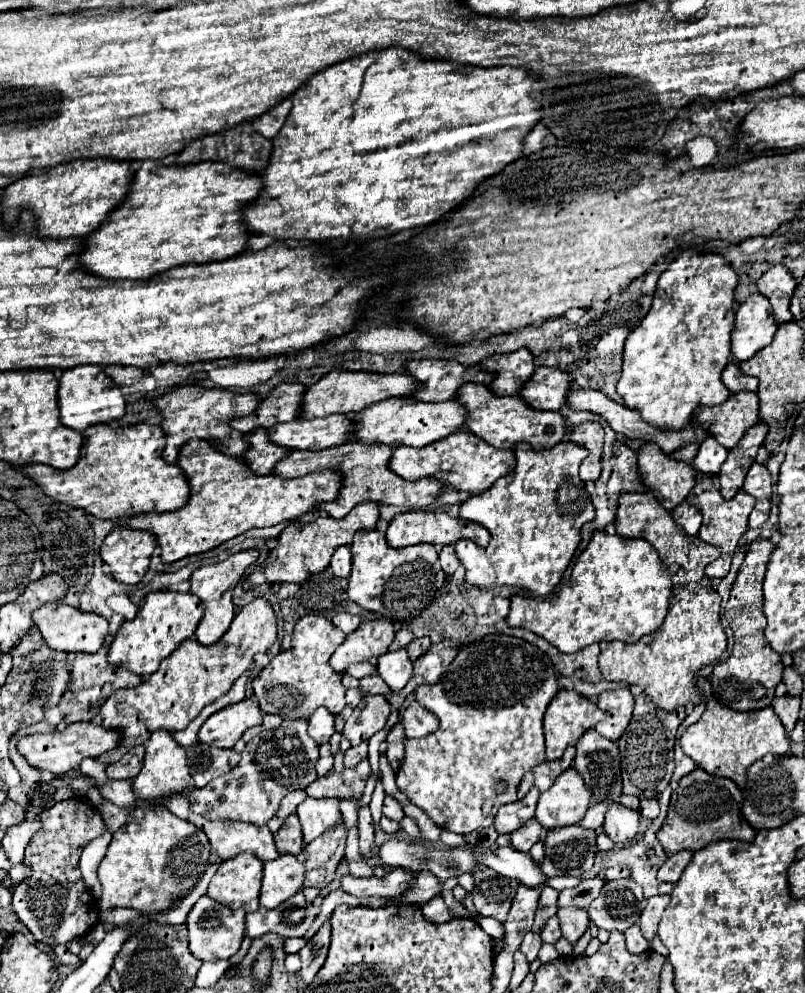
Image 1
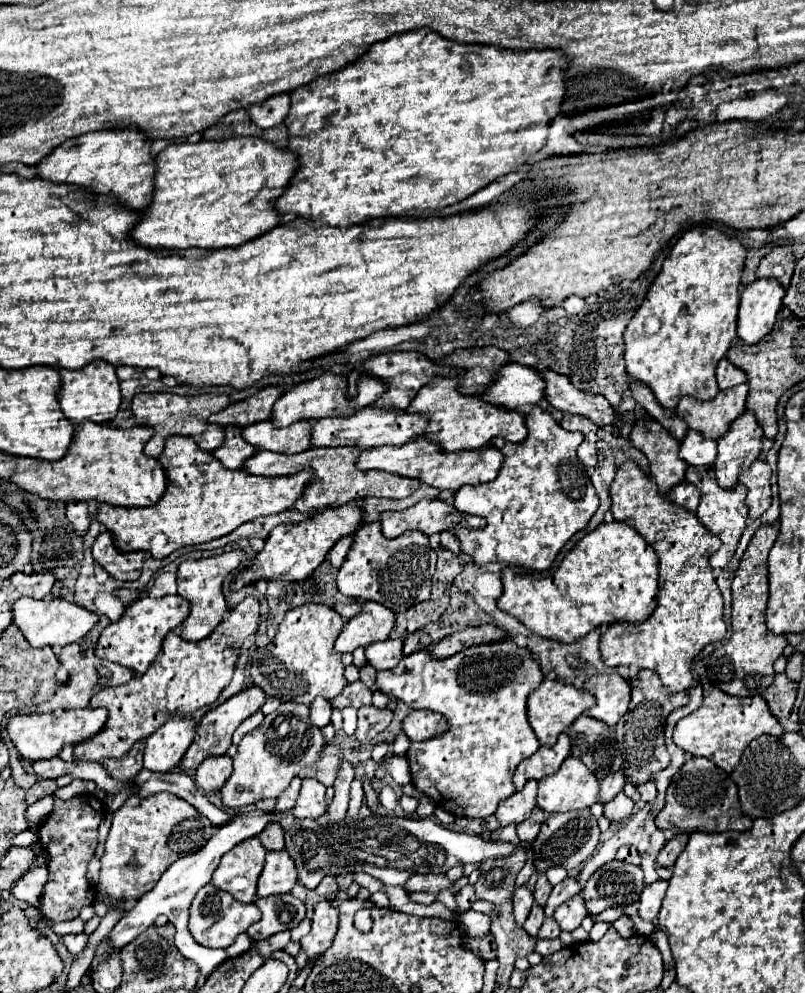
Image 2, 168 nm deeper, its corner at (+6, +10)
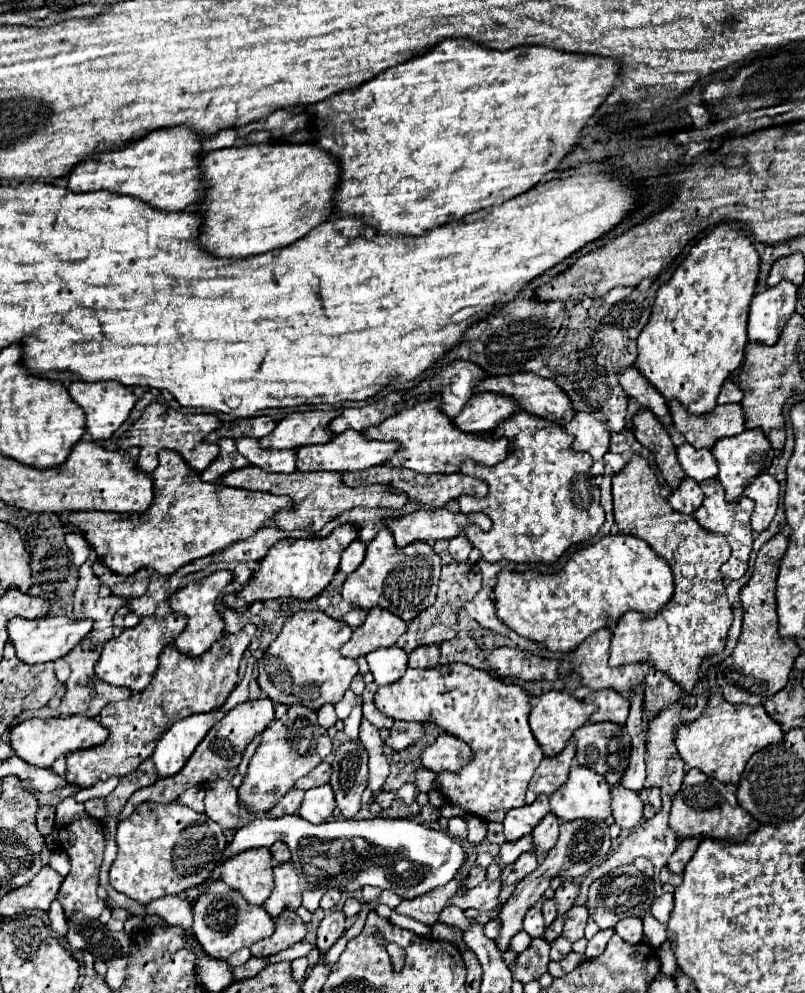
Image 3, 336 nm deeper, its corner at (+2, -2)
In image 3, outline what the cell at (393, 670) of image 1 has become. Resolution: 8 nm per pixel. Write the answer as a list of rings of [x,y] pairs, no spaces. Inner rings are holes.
[[[399,646],[379,648],[367,654],[369,670],[375,676],[375,684],[393,684],[399,680],[407,670],[407,654],[405,650],[399,650]]]

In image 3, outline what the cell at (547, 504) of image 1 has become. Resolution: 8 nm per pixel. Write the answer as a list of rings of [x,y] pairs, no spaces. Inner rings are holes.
[[[525,410],[515,412],[507,422],[501,422],[493,434],[509,438],[507,458],[495,466],[483,466],[481,470],[463,470],[465,474],[485,480],[489,484],[489,494],[485,498],[459,498],[463,514],[483,512],[493,520],[493,528],[487,534],[475,526],[465,528],[465,538],[481,552],[481,558],[487,562],[509,560],[513,564],[553,564],[569,546],[591,540],[605,522],[605,512],[599,504],[599,488],[589,472],[593,462],[591,456],[587,452],[571,450],[573,438],[565,434],[561,426],[555,426],[535,414],[527,414]]]

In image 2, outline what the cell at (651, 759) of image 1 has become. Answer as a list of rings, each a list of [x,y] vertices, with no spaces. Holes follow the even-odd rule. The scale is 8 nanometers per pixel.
[[[639,670],[635,678],[631,678],[631,704],[625,716],[615,726],[617,730],[617,742],[623,752],[623,770],[627,774],[627,782],[641,784],[651,780],[655,772],[661,772],[669,766],[669,752],[665,748],[663,740],[663,722],[667,720],[667,714],[675,706],[683,706],[689,702],[687,692],[673,694],[669,688],[665,688],[659,680],[659,674],[655,670]]]

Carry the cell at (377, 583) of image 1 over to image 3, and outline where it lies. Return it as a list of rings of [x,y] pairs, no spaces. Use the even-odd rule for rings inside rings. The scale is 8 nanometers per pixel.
[[[383,528],[369,542],[365,550],[365,560],[361,562],[361,566],[347,576],[341,594],[347,602],[351,602],[357,608],[371,610],[379,606],[403,618],[405,622],[409,622],[427,606],[431,606],[431,602],[435,602],[439,572],[441,572],[441,558],[435,554],[435,550],[427,542],[413,542],[405,548],[397,548],[397,546],[393,548],[391,530]],[[393,568],[395,568],[395,574],[391,574]],[[385,580],[387,580],[387,598],[385,598]]]

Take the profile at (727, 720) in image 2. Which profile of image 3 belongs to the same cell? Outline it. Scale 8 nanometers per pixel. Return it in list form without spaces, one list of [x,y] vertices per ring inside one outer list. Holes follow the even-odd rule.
[[[711,694],[705,712],[689,726],[679,726],[675,732],[677,754],[685,760],[687,768],[699,768],[703,774],[717,778],[719,782],[737,784],[747,760],[769,744],[783,742],[781,726],[757,706],[735,706],[721,698],[721,694]]]

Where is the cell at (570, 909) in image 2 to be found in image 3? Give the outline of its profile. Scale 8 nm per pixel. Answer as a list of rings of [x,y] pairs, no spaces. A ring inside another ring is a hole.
[[[573,906],[563,918],[565,918],[563,936],[565,936],[569,942],[581,940],[581,938],[583,938],[585,924],[587,924],[587,920],[589,920],[589,912],[587,912],[587,908],[585,908],[585,906]]]

